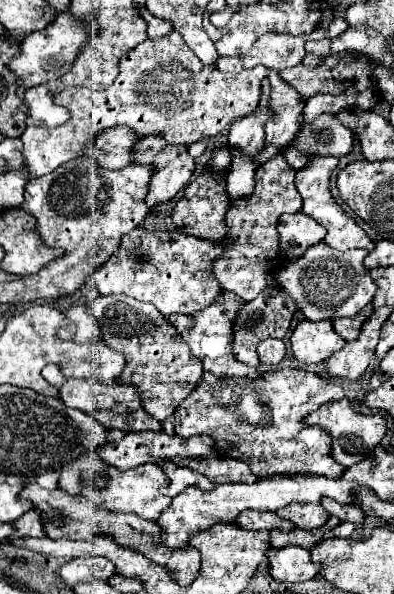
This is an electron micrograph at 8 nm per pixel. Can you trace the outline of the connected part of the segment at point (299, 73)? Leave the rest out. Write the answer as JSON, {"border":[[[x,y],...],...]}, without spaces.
{"border":[[[297,65],[293,69],[285,69],[279,73],[281,79],[285,83],[289,83],[291,87],[295,87],[301,97],[307,101],[309,97],[325,91],[325,93],[341,93],[343,87],[337,79],[333,79],[331,75],[331,69],[327,67],[315,67],[315,69],[309,69],[305,65]]]}

